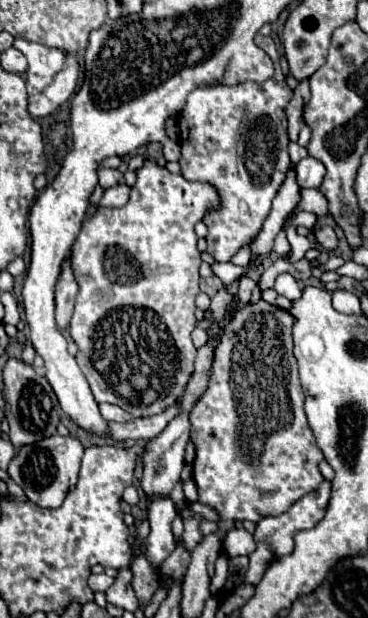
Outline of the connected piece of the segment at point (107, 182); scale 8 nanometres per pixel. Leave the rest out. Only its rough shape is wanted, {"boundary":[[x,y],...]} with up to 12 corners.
{"boundary":[[111,168],[99,170],[103,190],[123,184],[123,174]]}

